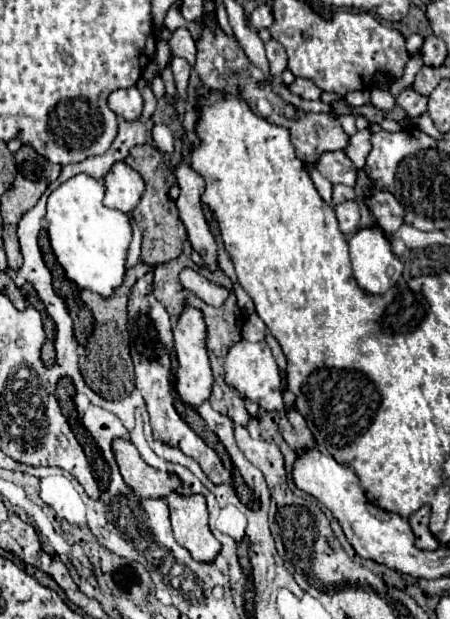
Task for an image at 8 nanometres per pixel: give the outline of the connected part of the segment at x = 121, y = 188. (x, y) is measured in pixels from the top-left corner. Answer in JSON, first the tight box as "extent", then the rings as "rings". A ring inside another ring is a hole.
{"extent":[104,162,144,214],"rings":[[[116,162],[106,174],[104,184],[106,184],[104,206],[120,210],[124,214],[130,214],[136,208],[144,192],[144,180],[126,162]]]}

